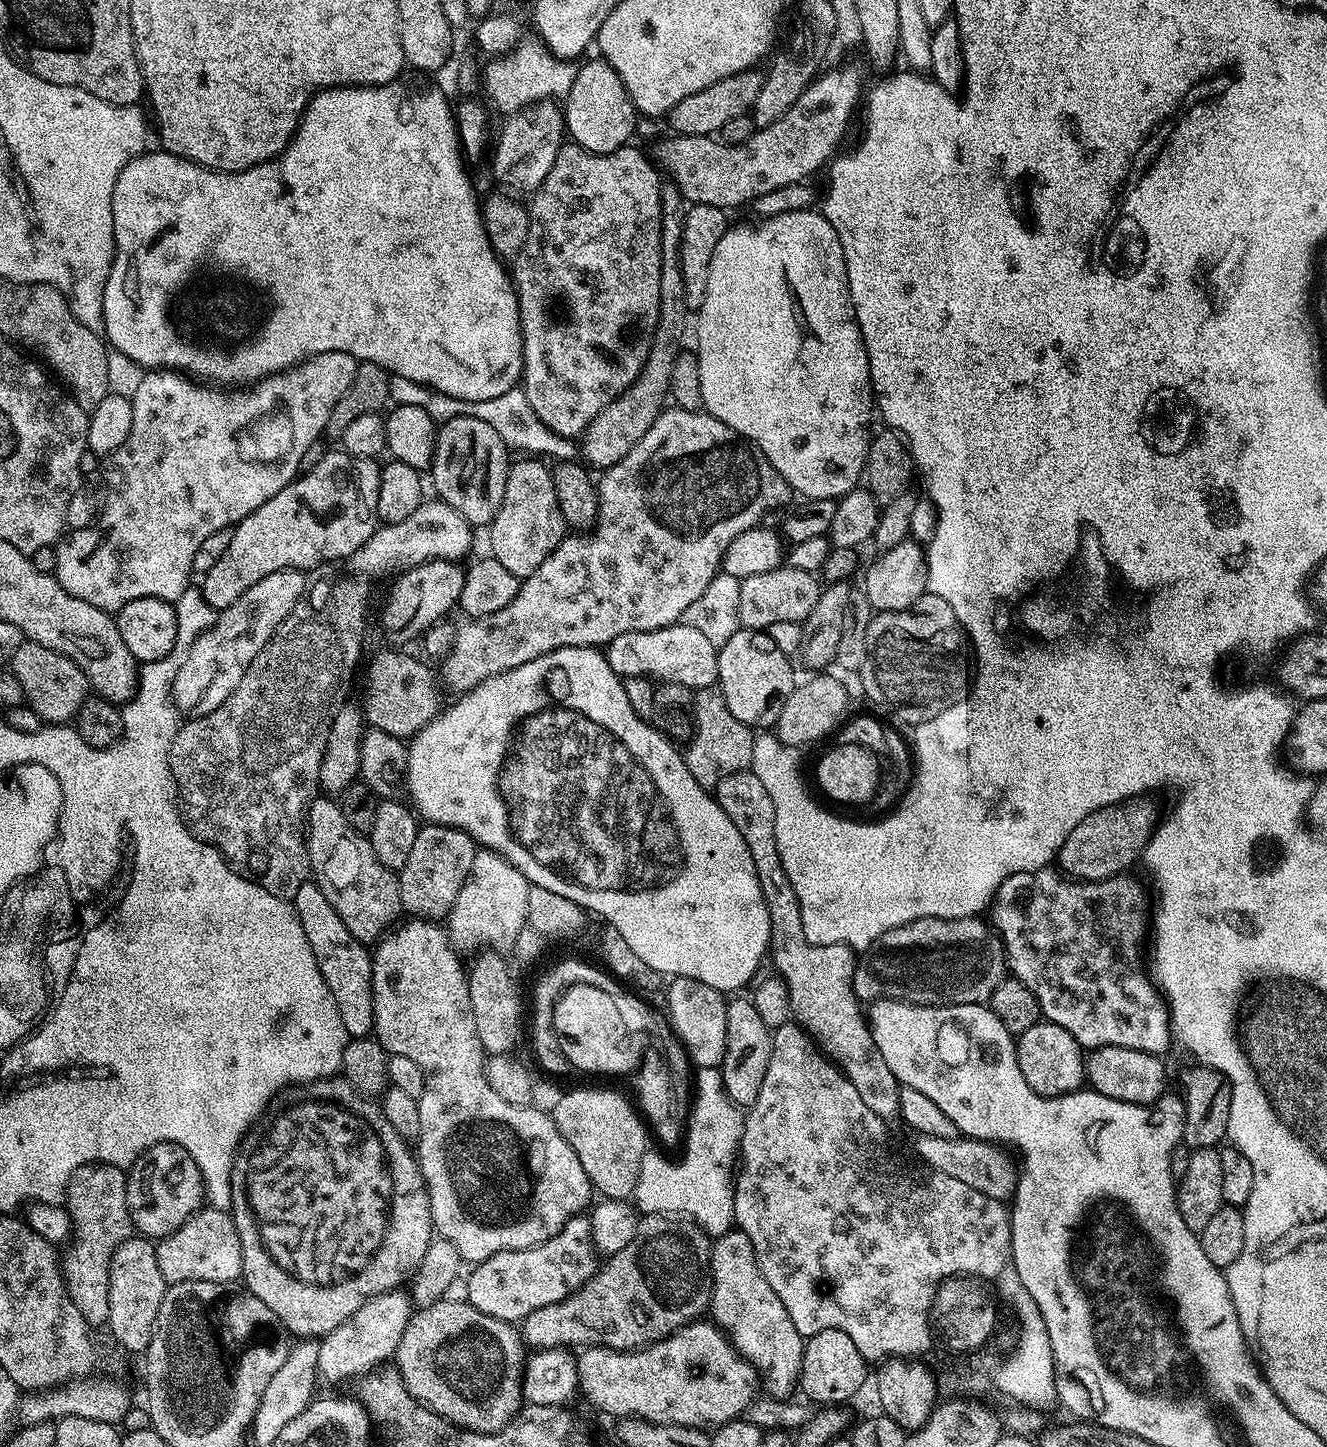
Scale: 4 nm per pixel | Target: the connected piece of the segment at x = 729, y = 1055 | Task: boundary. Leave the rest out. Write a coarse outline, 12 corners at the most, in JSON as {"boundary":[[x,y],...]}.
{"boundary":[[751,999],[727,1001],[719,1070],[747,1110],[762,1090],[772,1032]]}

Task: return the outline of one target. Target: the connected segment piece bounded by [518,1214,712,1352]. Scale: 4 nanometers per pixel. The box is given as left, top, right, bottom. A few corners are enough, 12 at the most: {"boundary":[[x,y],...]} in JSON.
{"boundary":[[644,1216],[529,1349],[631,1352],[709,1311],[708,1233]]}

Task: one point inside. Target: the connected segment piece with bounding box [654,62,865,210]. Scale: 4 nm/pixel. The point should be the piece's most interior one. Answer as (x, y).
(705, 170)

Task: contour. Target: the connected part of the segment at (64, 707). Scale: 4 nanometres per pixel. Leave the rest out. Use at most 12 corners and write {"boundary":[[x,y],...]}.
{"boundary":[[21,642],[10,670],[48,726],[75,721],[90,695],[70,658]]}

